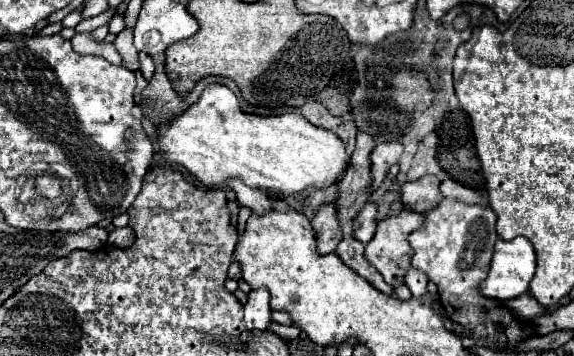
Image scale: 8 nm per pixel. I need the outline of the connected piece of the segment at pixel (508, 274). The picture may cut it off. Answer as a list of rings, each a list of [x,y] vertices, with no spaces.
[[[526,237],[512,241],[498,239],[488,279],[482,283],[482,293],[506,303],[528,293],[534,273],[536,253]]]

